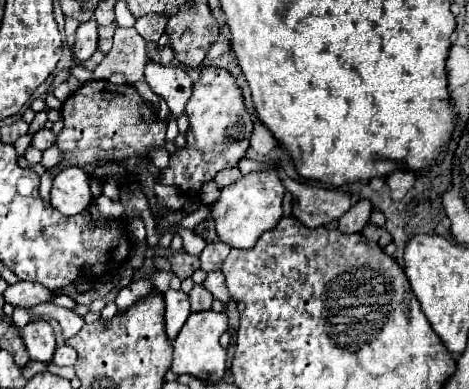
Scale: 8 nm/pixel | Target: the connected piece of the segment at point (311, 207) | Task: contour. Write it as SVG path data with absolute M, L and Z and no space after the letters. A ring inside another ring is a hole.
M283 175L281 181L285 189L293 195L293 217L309 229L339 219L351 207L351 199L345 191L305 185L287 175Z

